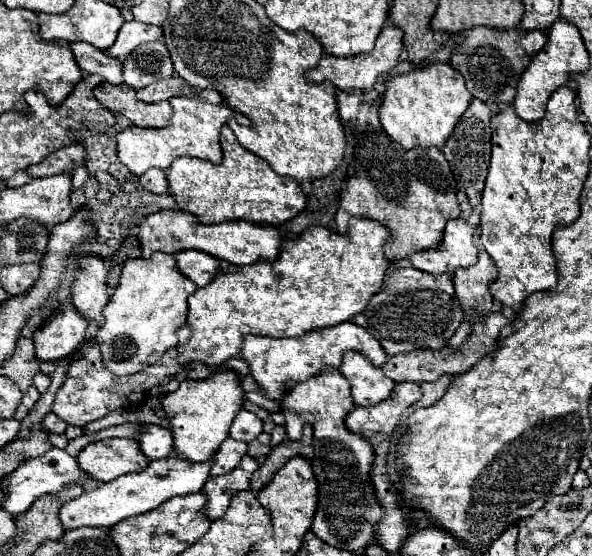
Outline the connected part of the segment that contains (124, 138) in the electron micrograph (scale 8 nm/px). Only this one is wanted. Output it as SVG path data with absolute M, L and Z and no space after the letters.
M172 98L172 120L166 128L140 128L130 126L118 134L118 158L124 162L124 166L136 174L142 176L148 168L168 168L174 158L178 156L196 156L210 160L214 164L222 162L222 148L220 148L220 130L228 120L236 118L238 124L248 126L252 124L244 114L234 112L226 104L208 104L200 100L188 100L188 98Z

